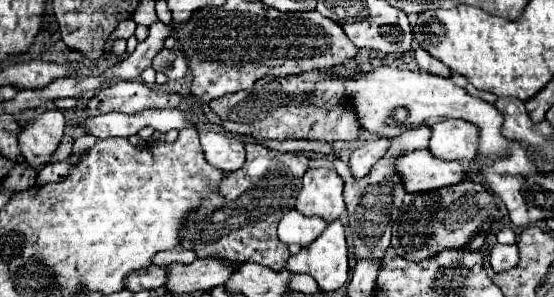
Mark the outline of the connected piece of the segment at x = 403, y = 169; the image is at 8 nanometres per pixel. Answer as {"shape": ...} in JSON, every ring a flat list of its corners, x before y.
{"shape":[[416,150,400,156,396,172,402,176,406,192,438,190,442,186,454,186,466,178,464,168,456,160,438,160,430,150]]}

